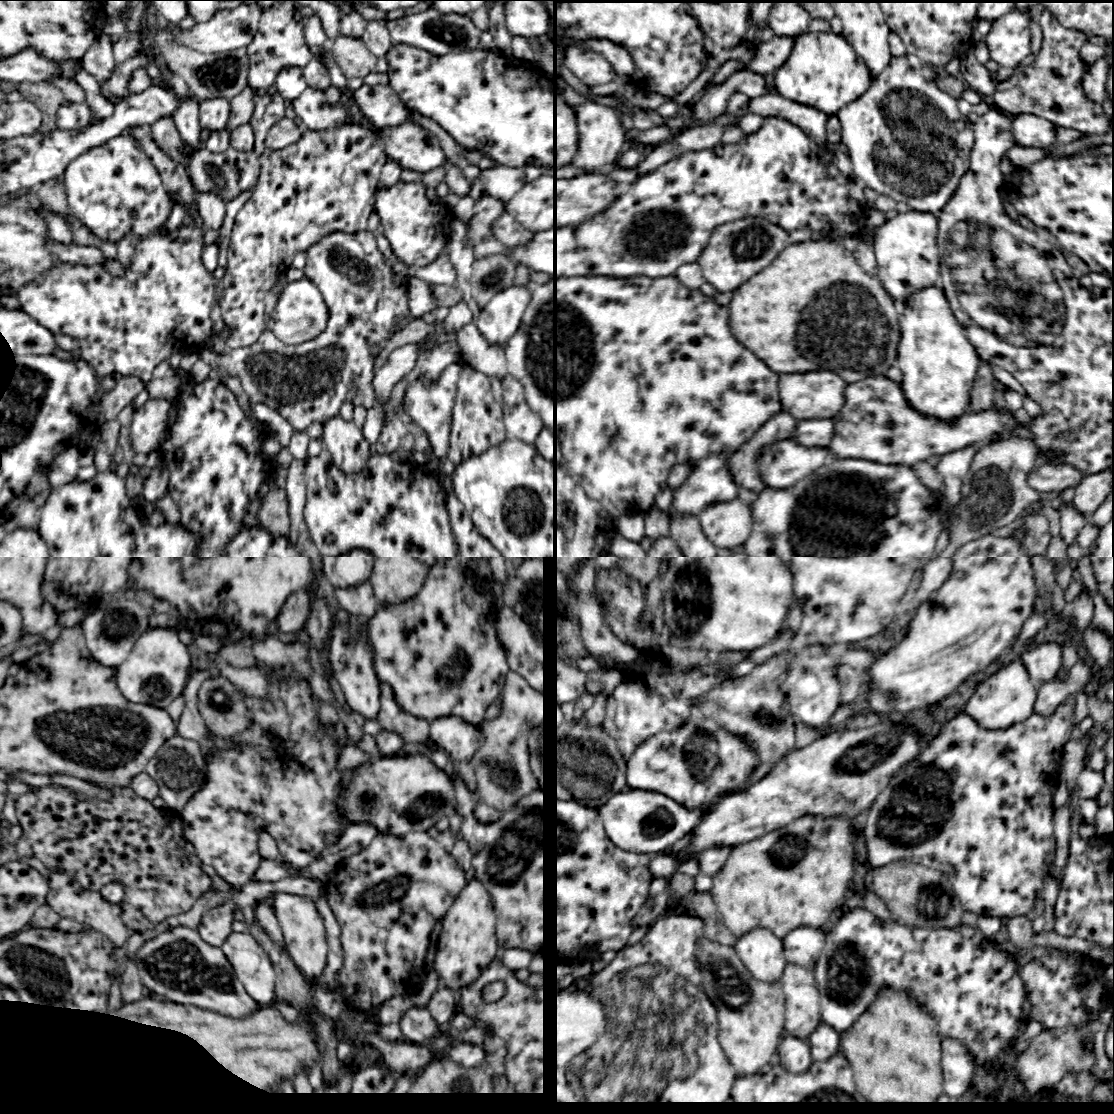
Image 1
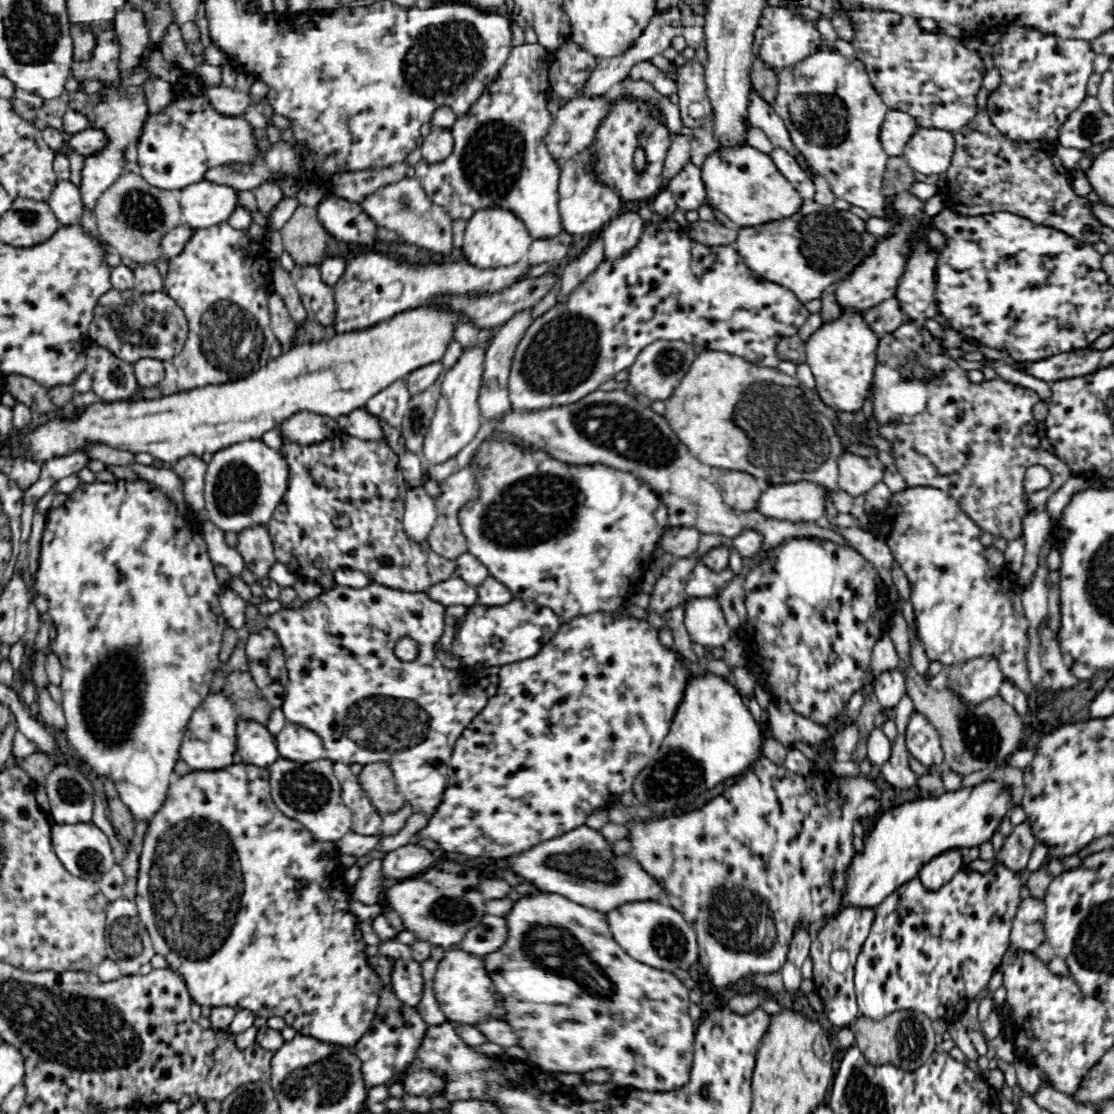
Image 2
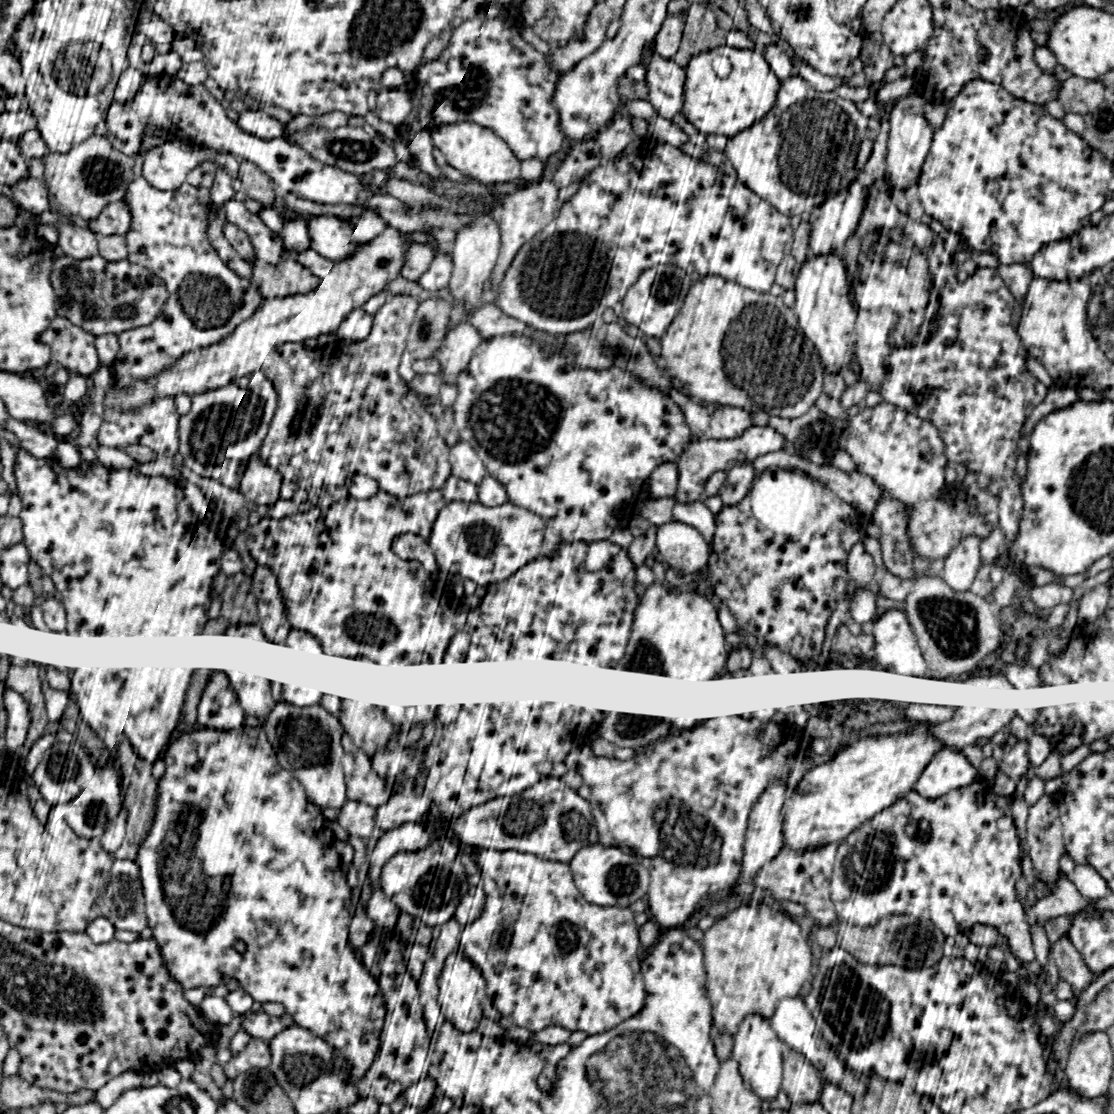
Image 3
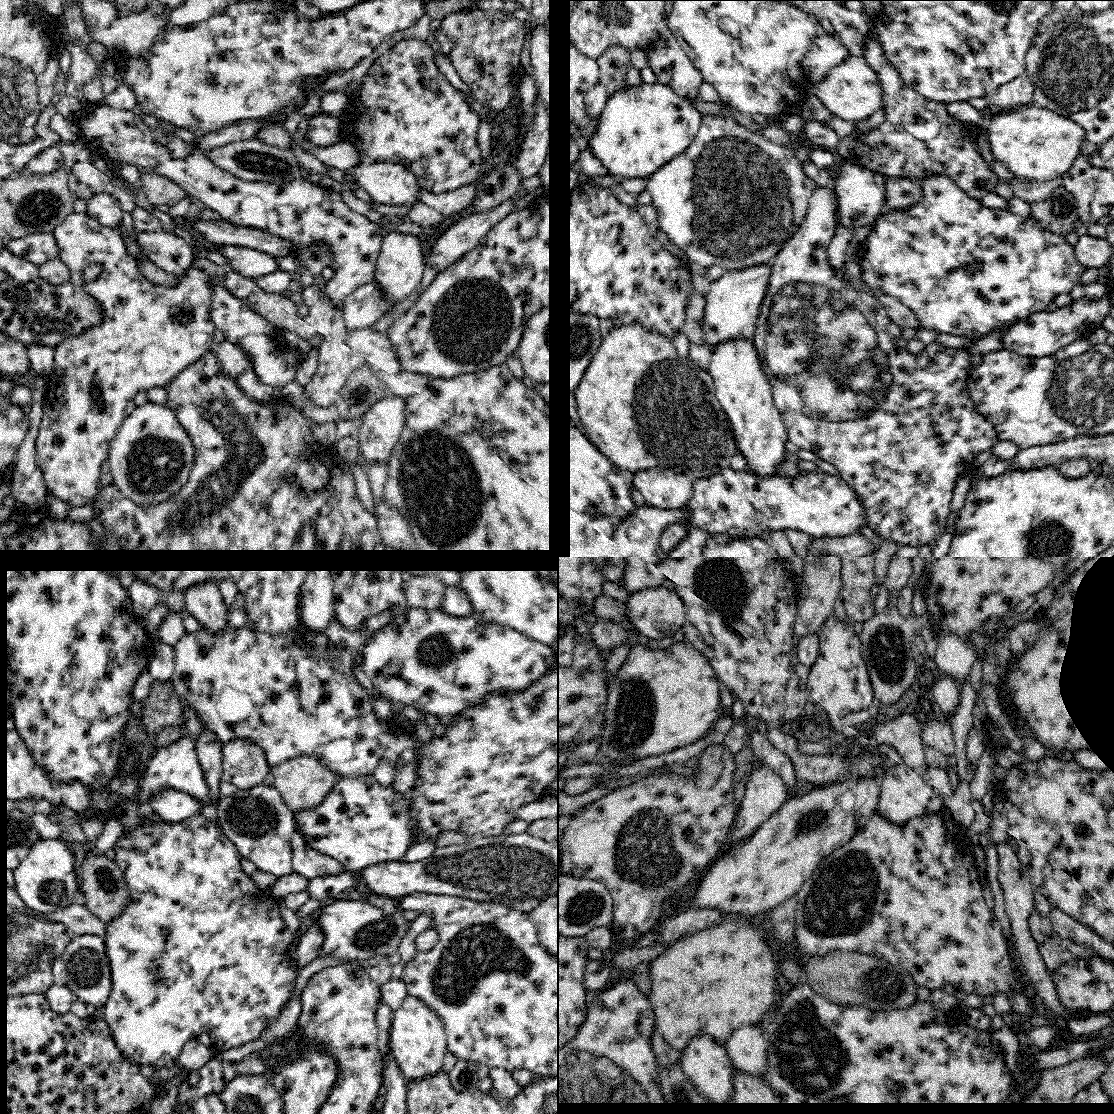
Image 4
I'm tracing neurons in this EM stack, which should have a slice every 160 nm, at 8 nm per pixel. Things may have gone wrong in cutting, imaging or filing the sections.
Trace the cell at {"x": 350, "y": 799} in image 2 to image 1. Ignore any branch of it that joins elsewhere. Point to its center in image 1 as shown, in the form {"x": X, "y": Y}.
{"x": 391, "y": 717}

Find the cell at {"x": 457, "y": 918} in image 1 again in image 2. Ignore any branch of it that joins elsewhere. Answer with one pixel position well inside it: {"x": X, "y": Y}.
{"x": 463, "y": 985}

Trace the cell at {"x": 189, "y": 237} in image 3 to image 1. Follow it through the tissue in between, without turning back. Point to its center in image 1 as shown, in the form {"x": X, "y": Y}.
{"x": 298, "y": 198}

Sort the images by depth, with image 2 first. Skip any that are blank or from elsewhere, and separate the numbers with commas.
2, 3, 4, 1

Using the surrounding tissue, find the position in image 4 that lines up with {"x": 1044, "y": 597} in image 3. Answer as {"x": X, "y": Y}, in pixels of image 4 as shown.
{"x": 965, "y": 634}

